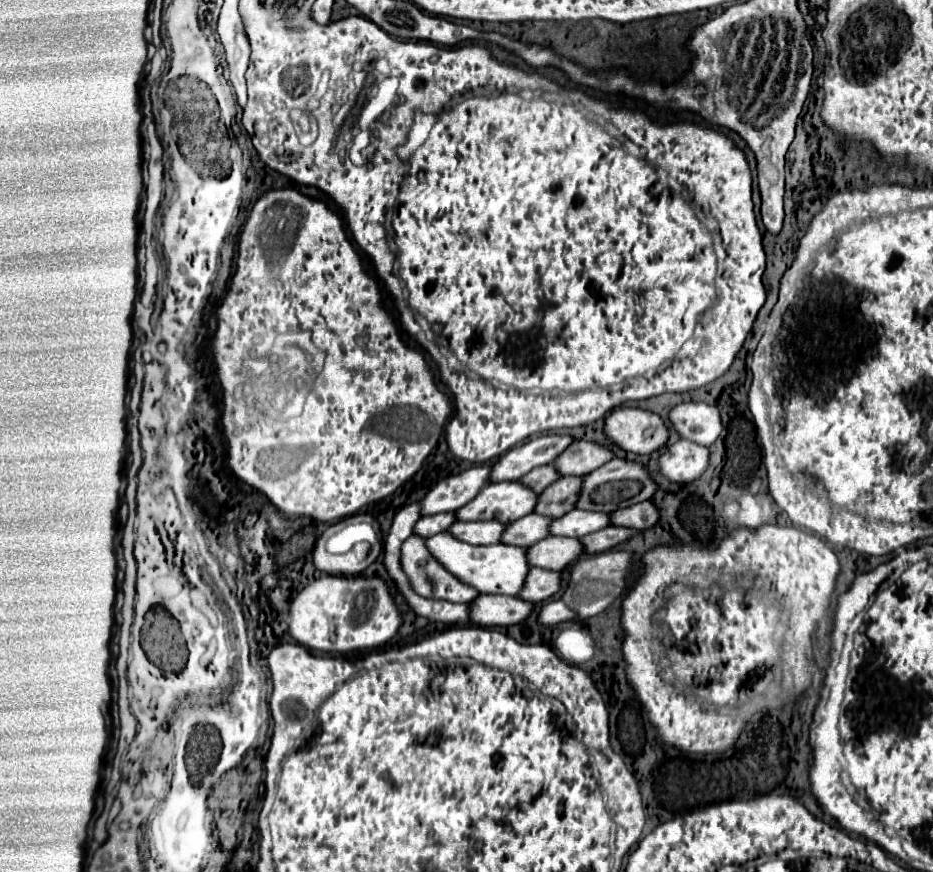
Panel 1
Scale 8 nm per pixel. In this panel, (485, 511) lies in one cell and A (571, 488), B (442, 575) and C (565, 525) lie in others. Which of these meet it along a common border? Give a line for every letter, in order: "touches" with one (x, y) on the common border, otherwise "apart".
A: touches (538, 503)
B: apart
C: apart

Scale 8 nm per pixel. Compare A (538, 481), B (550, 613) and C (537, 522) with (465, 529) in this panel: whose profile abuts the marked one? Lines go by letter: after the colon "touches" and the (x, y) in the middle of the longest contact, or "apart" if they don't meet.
A: apart
B: apart
C: touches (503, 533)

